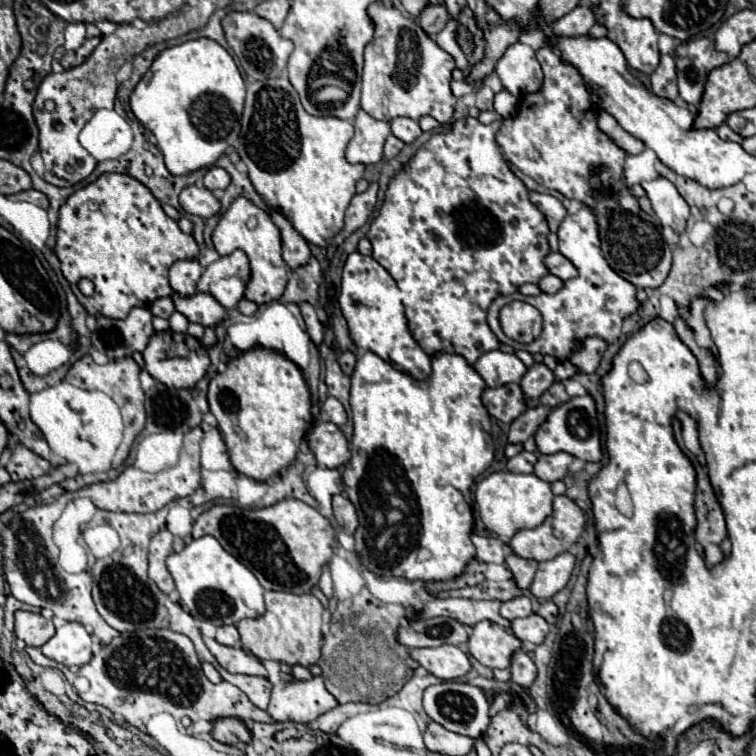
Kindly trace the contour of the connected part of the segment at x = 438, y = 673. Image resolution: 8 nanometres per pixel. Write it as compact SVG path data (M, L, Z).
M442 644L438 648L414 648L410 650L410 656L440 680L460 678L472 668L468 656L458 646L450 644Z

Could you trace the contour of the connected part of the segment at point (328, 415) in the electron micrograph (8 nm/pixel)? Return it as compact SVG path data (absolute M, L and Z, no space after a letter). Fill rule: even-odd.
M328 396L326 402L322 404L322 412L320 412L320 420L330 420L336 426L342 426L346 422L346 410L342 406L340 400L336 400L334 396Z

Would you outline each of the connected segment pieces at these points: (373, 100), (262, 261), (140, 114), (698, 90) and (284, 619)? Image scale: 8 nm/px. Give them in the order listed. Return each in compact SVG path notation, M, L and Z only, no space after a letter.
M374 2L370 8L376 32L364 54L362 74L362 110L376 120L394 120L408 116L418 120L420 116L434 116L440 124L452 118L456 98L450 90L454 60L432 38L428 38L414 20L404 18L396 8L386 8L382 2Z
M238 196L230 204L230 208L224 212L220 218L216 230L212 232L212 242L214 248L220 256L232 254L234 250L242 250L248 256L250 262L250 280L244 290L244 298L256 302L256 304L266 304L270 300L276 300L282 296L288 280L288 266L282 258L282 248L280 248L280 232L270 220L268 212L258 208L252 200Z
M196 38L162 50L132 90L132 96L134 116L158 138L166 168L176 176L214 164L240 136L246 86L234 58L216 40Z
M698 38L676 48L678 90L688 104L698 104L704 92L706 76L710 70L726 64L730 58L714 50L712 40Z
M266 592L266 614L258 618L246 618L236 624L242 646L258 660L276 660L286 664L316 664L322 648L322 612L324 606L312 594L288 594L288 592Z

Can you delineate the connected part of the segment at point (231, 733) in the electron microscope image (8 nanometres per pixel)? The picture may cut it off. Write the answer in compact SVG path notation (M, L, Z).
M216 718L212 736L224 744L244 746L250 742L250 730L238 718Z

